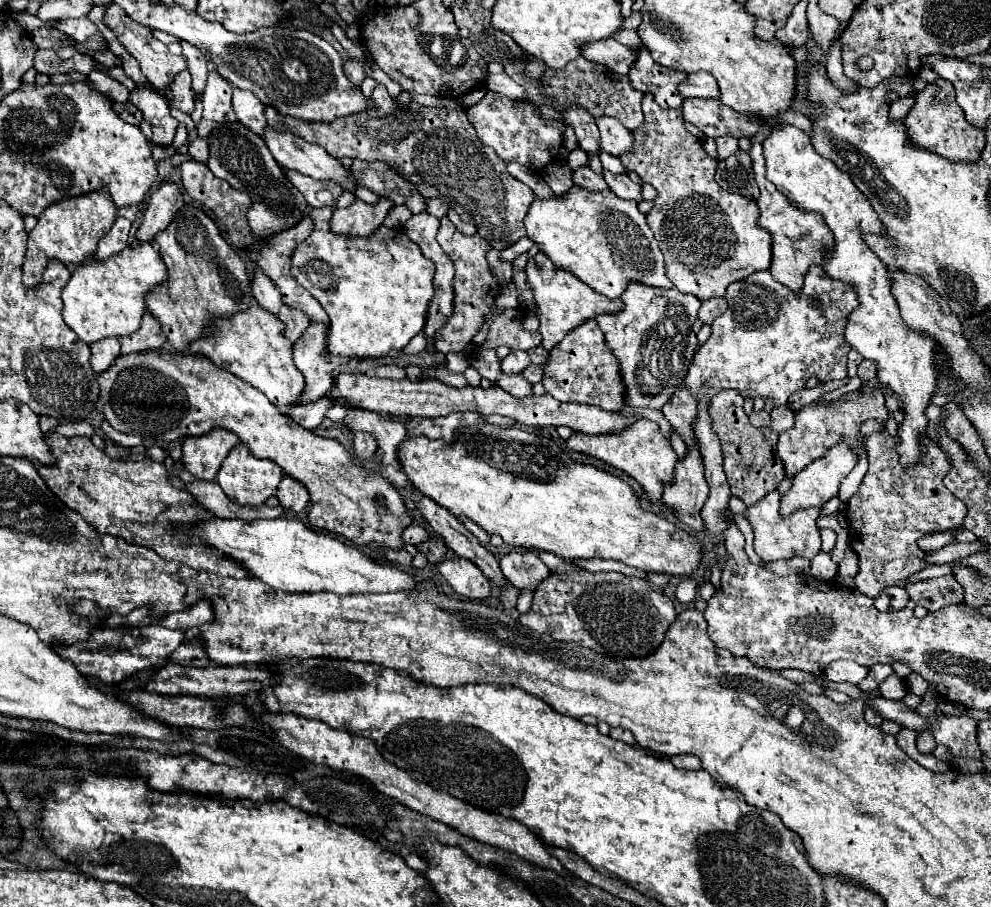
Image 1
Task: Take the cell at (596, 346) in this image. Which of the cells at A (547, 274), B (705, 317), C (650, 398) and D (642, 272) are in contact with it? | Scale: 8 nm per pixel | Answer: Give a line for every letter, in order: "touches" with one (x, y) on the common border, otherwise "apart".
A: touches (569, 332)
B: apart
C: touches (613, 357)
D: apart

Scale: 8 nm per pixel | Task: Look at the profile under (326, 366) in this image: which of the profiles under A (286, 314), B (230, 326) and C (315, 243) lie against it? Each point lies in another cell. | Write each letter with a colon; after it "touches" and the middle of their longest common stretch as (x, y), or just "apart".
A: touches (302, 333)
B: touches (299, 371)
C: touches (334, 353)

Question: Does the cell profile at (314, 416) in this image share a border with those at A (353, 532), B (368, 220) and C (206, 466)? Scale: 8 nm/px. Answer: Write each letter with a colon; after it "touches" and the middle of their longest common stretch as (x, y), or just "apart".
A: touches (295, 421)
B: apart
C: apart

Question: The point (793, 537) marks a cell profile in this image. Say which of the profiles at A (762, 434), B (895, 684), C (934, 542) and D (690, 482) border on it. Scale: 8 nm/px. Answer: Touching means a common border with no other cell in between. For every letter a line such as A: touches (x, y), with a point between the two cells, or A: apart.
A: touches (762, 497)
B: apart
C: apart
D: apart

